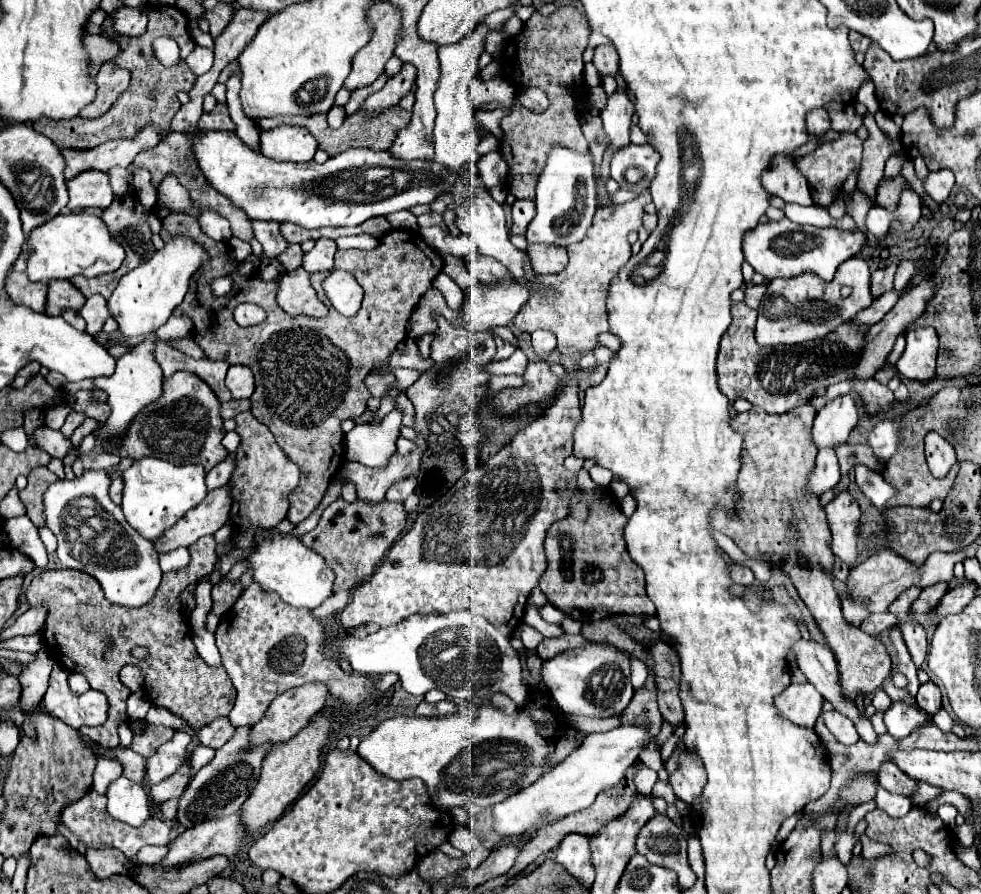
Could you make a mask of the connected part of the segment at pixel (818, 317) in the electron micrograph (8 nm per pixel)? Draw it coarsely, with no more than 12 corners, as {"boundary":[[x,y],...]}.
{"boundary":[[853,256],[831,282],[771,280],[757,344],[795,346],[829,334],[873,302]]}

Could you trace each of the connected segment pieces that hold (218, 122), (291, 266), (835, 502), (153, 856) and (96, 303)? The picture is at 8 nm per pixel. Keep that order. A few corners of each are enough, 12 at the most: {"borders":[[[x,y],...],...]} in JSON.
{"borders":[[[217,102],[211,112],[201,114],[199,132],[227,130],[235,124],[229,118],[227,104]],[[289,244],[277,260],[291,272],[301,266],[299,244]],[[841,492],[827,506],[831,550],[845,564],[857,560],[861,508]],[[145,846],[135,854],[135,866],[155,866],[167,846]],[[103,296],[87,298],[79,312],[85,332],[101,332],[109,310]]]}

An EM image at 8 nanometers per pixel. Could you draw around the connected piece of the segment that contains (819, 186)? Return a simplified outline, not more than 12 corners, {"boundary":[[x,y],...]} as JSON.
{"boundary":[[851,132],[799,158],[817,206],[859,168],[863,142]]}

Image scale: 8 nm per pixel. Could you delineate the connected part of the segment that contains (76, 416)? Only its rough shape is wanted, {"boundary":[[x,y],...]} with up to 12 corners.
{"boundary":[[72,410],[60,432],[71,437],[85,419],[84,414]]}

